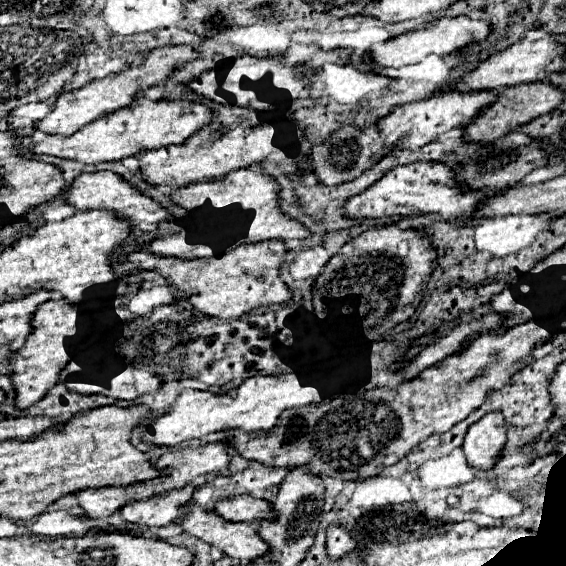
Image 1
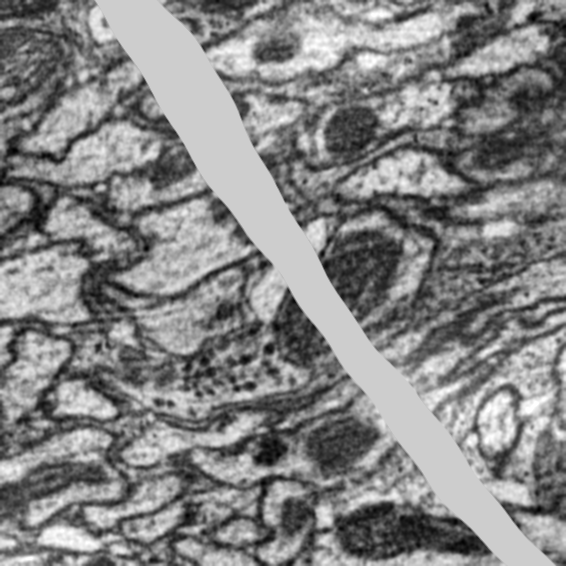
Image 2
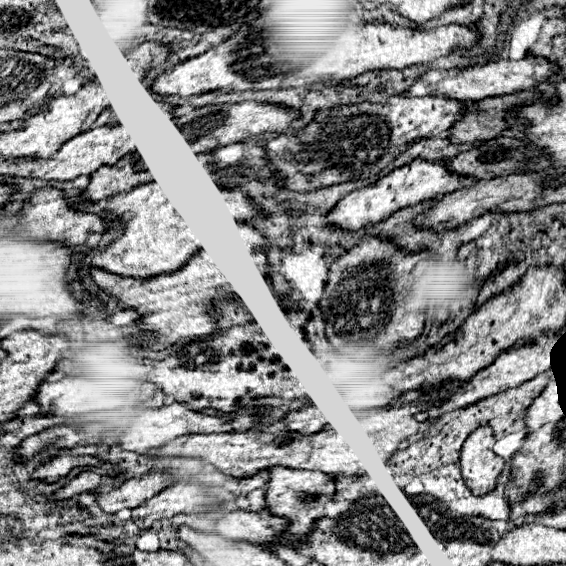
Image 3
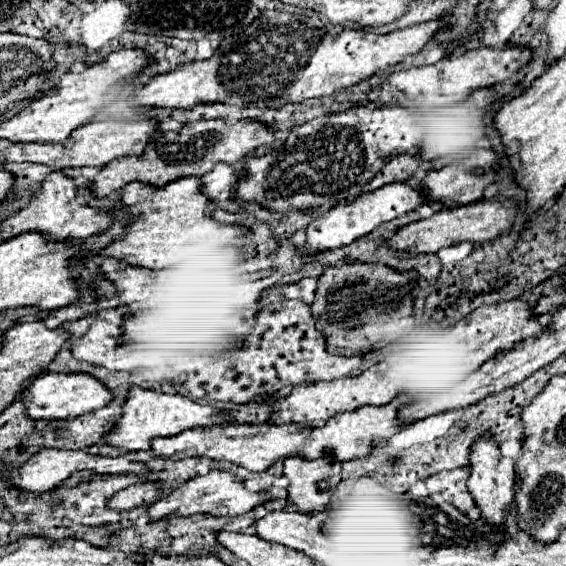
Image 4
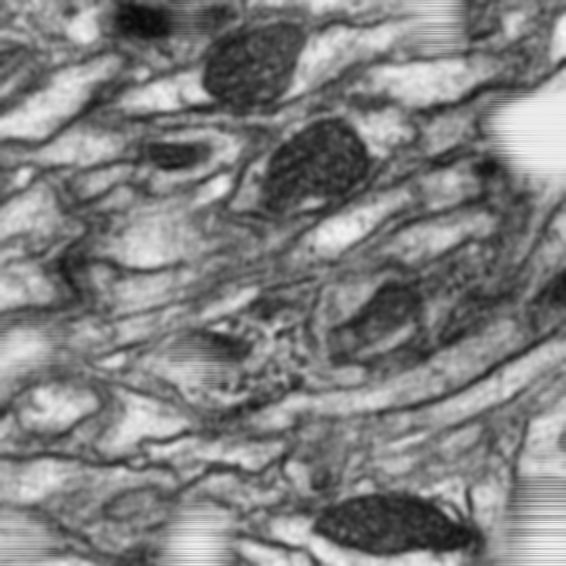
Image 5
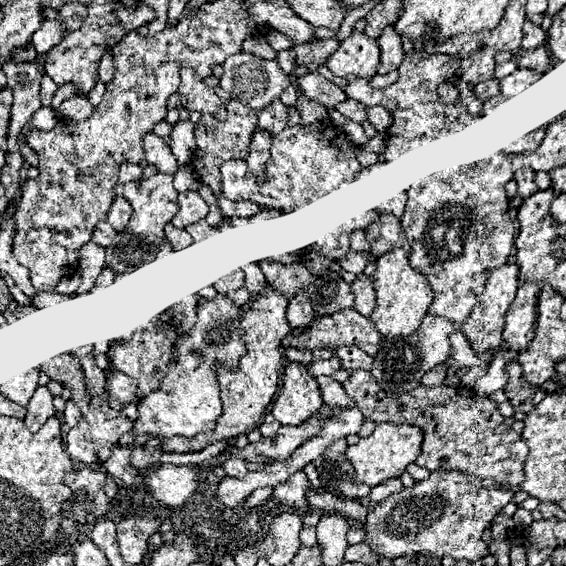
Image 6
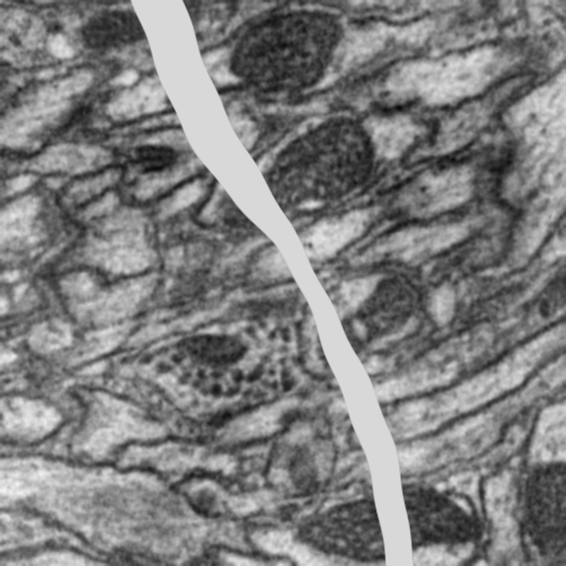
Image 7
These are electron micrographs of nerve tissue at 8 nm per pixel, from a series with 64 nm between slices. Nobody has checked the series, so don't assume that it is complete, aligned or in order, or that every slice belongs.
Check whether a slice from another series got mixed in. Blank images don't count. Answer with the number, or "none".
6

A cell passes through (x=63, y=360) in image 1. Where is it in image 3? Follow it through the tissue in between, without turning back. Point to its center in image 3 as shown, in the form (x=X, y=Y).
(x=33, y=353)

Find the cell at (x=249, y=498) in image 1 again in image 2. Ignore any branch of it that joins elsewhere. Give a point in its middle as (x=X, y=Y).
(x=240, y=531)

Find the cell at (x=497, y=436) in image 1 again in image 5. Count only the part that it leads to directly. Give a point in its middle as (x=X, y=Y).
(x=491, y=497)

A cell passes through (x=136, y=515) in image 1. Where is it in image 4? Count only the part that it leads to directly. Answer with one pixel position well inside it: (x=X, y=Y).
(x=218, y=494)

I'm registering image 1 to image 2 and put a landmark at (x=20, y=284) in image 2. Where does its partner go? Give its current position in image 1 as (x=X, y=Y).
(x=33, y=258)

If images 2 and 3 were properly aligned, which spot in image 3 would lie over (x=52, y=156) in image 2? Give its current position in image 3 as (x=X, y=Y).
(x=45, y=154)

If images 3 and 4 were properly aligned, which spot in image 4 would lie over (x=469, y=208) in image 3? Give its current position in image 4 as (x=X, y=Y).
(x=456, y=229)

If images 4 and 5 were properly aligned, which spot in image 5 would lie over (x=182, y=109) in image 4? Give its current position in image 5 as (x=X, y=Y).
(x=177, y=116)

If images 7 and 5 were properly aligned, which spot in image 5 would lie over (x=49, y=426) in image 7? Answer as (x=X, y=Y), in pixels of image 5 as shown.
(x=65, y=423)

